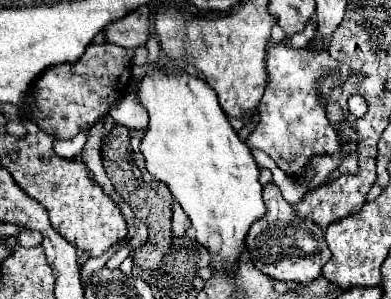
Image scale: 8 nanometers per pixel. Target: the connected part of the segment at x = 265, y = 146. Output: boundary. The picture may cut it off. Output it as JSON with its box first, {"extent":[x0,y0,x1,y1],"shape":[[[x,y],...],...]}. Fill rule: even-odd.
{"extent":[246,44,340,176],"shape":[[[270,44],[268,48],[266,70],[270,80],[260,102],[260,122],[246,138],[246,144],[264,150],[290,176],[300,176],[314,154],[336,154],[340,150],[338,132],[326,118],[326,110],[320,104],[316,90],[316,80],[322,72],[326,74],[336,66],[336,60],[324,52],[314,56],[306,48],[286,50],[286,44]]]}

